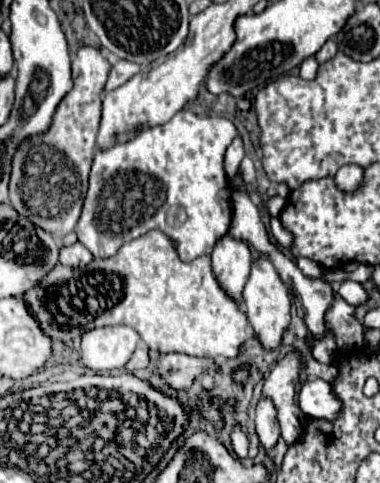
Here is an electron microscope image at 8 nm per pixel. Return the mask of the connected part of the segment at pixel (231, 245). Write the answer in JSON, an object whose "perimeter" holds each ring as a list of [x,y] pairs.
{"perimeter":[[[226,234],[212,252],[212,270],[222,288],[234,298],[242,300],[242,288],[250,274],[250,246]]]}

